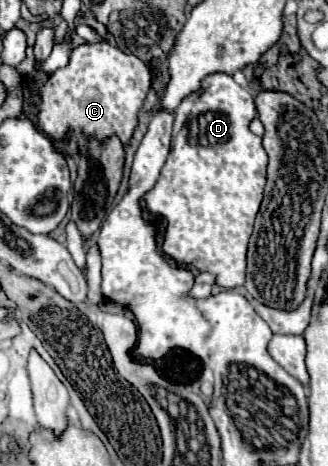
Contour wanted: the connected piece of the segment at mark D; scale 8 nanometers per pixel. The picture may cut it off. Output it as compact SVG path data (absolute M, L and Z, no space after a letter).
M209 75L201 83L201 93L189 95L175 111L171 153L157 185L145 195L147 209L153 217L161 217L165 225L163 251L167 257L185 267L209 271L217 275L217 285L233 289L246 280L247 247L257 217L263 187L267 179L267 153L261 137L253 135L249 125L257 117L253 95L235 83L231 75Z

